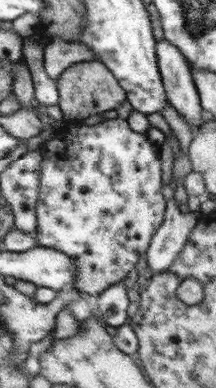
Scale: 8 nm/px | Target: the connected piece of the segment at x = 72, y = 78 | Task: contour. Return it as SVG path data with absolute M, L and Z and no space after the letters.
M94 60L72 65L58 81L61 92L59 105L63 108L66 118L70 120L89 119L94 114L118 110L126 100L129 100L128 91L104 61Z

